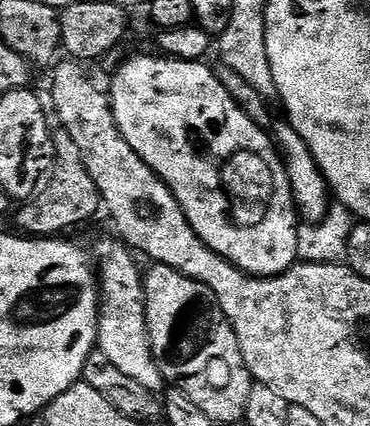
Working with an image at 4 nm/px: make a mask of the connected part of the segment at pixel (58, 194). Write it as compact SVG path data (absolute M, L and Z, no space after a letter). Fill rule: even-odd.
M54 134L53 149L55 170L32 199L18 206L21 208L17 211L16 230L29 237L57 237L62 233L69 233L65 231L95 218L97 210L100 212L103 207L99 189L95 181L91 181L91 173L87 173L87 169L81 164L81 154L75 141L71 141L67 134Z

